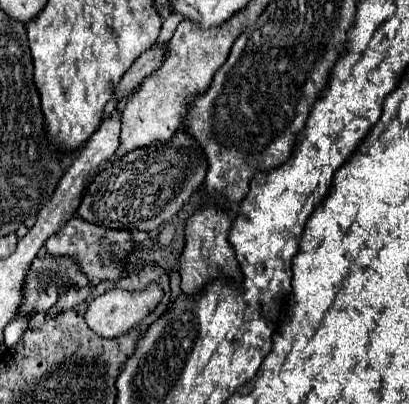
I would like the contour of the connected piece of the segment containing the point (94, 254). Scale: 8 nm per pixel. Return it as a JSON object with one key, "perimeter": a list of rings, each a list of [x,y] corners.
{"perimeter":[[[74,217],[46,241],[46,251],[52,257],[68,257],[76,261],[78,269],[88,277],[90,283],[118,281],[126,273],[126,257],[134,251],[134,239],[130,231],[106,229]]]}

